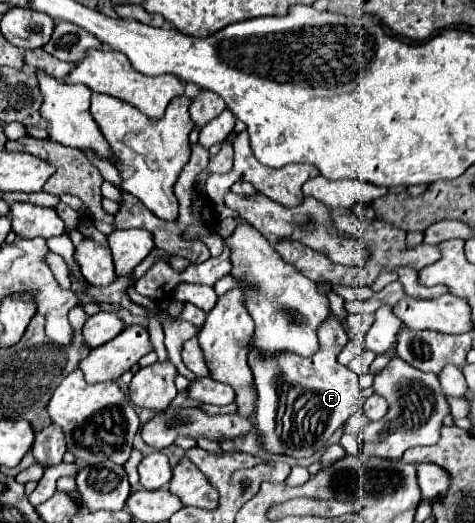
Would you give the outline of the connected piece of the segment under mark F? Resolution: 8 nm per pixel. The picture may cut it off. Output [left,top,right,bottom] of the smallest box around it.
[248,315,364,459]

